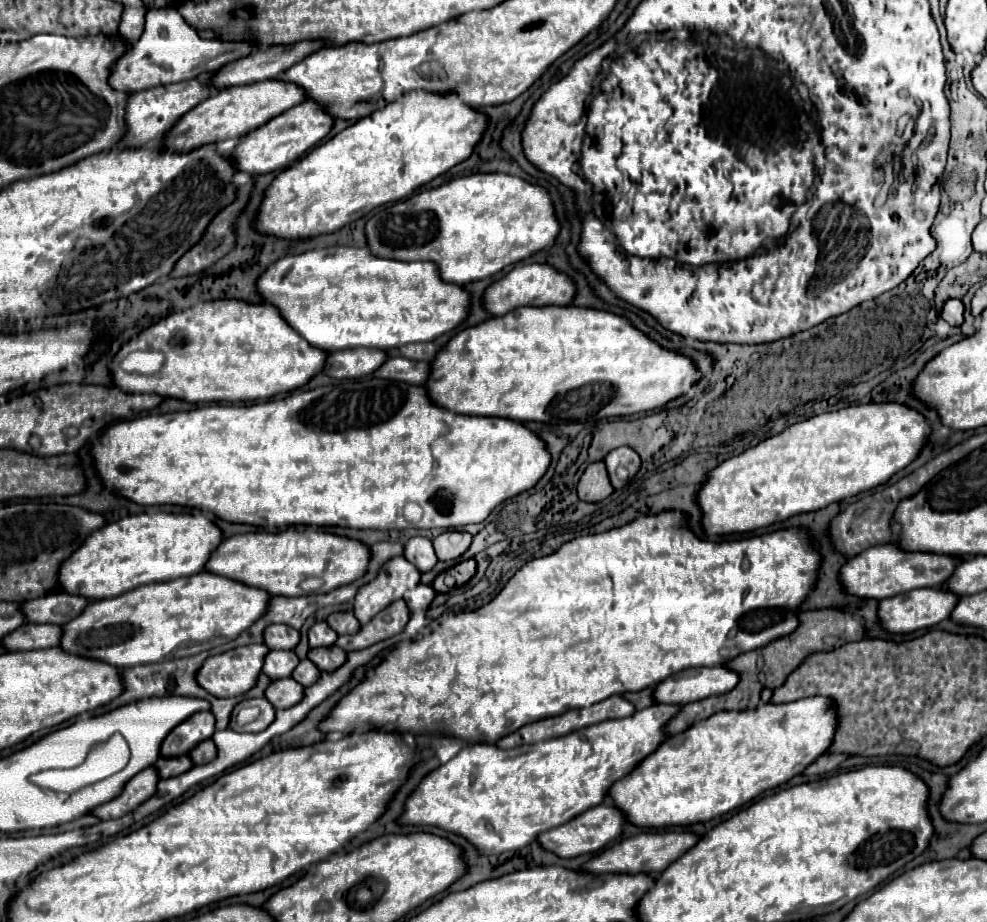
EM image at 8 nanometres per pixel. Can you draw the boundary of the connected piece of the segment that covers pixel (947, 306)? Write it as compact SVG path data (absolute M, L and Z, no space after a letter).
M945 300L939 316L945 322L949 322L951 326L961 326L963 324L963 304L961 304L961 300Z

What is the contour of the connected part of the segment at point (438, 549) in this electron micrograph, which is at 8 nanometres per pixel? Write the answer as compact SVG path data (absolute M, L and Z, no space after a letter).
M447 530L433 540L433 548L435 548L435 554L439 560L455 560L469 548L471 540L473 540L473 536L469 532Z

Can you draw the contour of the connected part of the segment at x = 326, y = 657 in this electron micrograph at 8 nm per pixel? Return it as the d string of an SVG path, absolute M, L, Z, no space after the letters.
M327 646L327 648L313 648L309 650L307 658L321 670L321 672L333 672L341 664L345 664L345 652L337 646Z

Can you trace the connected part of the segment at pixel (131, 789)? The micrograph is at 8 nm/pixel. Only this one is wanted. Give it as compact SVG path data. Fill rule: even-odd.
M153 766L145 768L143 772L139 772L125 784L125 788L121 790L119 796L97 806L95 810L91 810L91 814L97 816L99 820L113 820L113 818L121 818L121 816L133 812L137 808L137 804L141 804L149 796L153 796L153 790L157 788L157 780L159 780L157 770Z

